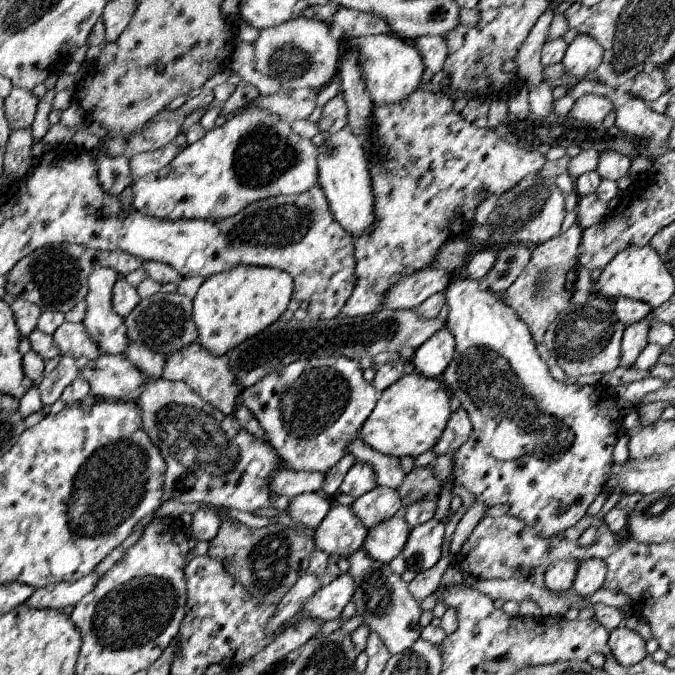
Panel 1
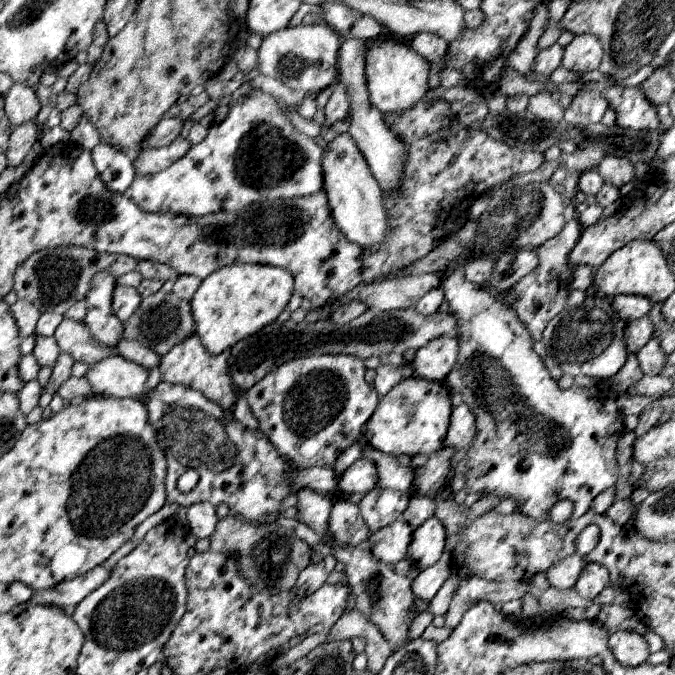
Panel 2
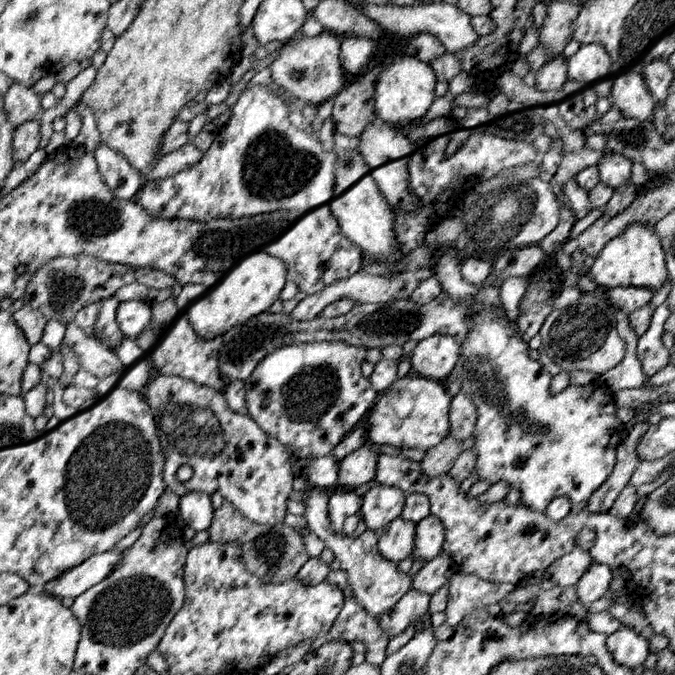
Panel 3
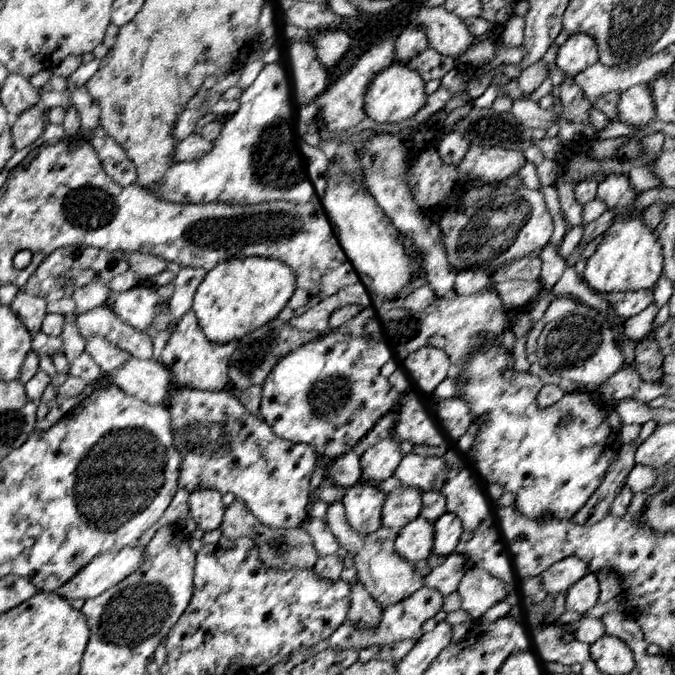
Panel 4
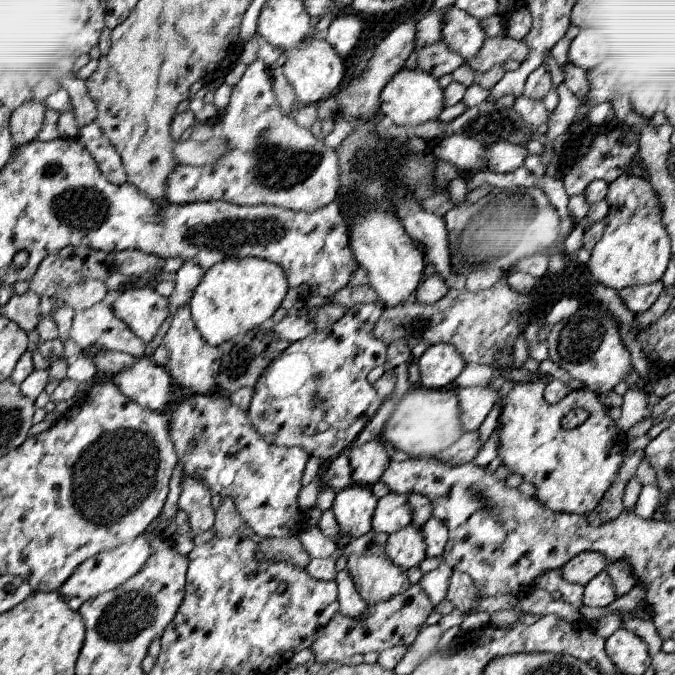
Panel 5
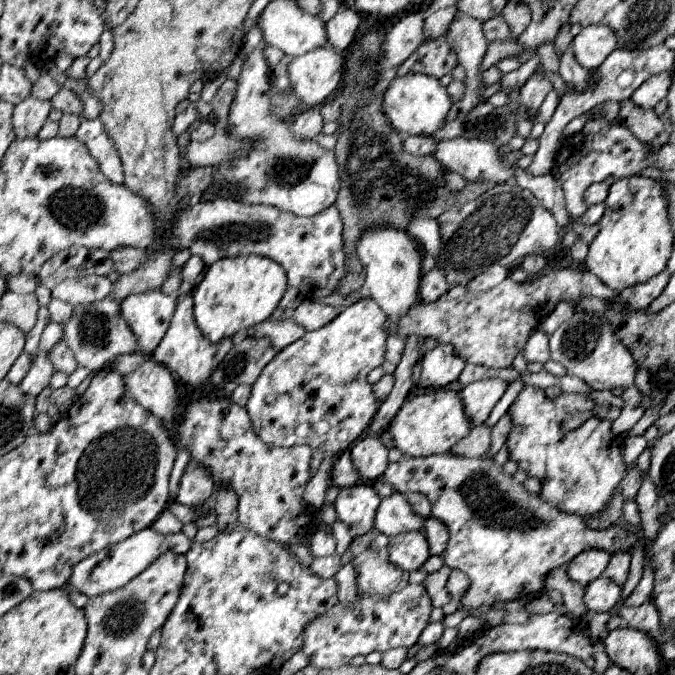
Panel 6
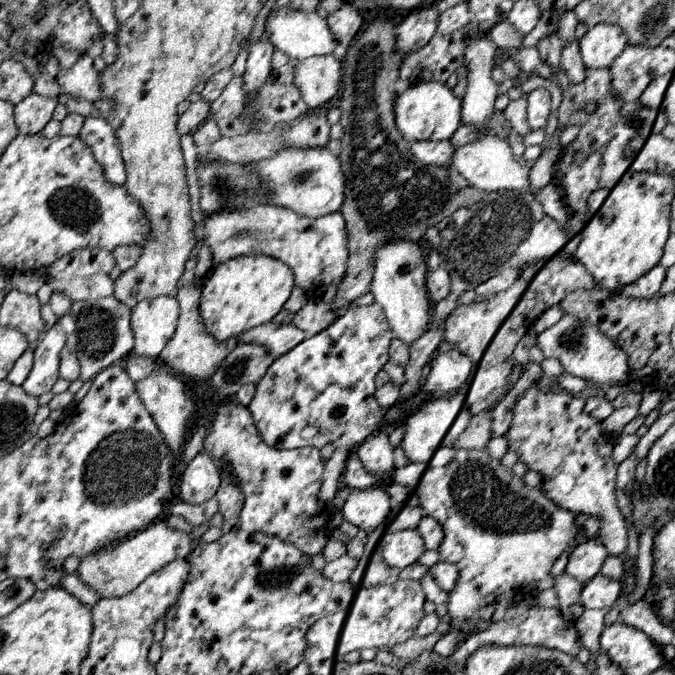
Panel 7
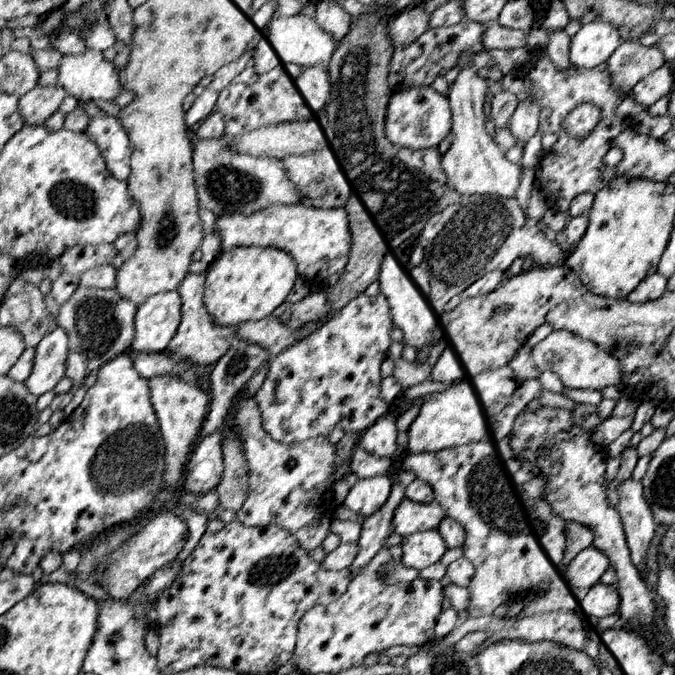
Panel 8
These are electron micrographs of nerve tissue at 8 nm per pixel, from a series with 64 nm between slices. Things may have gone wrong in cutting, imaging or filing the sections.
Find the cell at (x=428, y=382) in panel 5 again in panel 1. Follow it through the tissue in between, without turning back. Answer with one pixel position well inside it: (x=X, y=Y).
(x=431, y=359)

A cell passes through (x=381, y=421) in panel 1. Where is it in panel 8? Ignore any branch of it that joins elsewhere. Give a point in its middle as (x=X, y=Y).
(x=459, y=416)

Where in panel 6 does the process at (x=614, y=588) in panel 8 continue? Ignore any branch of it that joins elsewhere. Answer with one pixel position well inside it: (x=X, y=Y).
(x=603, y=594)

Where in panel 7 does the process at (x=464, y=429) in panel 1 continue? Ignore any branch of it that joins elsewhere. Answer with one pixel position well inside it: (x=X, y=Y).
(x=481, y=390)

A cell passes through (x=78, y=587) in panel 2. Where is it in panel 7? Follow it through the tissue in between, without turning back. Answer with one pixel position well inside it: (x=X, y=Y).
(x=115, y=572)

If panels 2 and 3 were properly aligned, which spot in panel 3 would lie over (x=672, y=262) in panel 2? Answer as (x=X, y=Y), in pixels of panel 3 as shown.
(x=669, y=257)

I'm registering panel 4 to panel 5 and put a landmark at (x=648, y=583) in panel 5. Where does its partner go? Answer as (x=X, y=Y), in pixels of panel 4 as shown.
(x=636, y=588)

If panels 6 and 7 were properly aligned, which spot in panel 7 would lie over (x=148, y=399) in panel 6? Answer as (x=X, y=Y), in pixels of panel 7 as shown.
(x=151, y=401)

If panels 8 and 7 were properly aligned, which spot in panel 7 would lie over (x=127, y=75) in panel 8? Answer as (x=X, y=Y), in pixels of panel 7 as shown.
(x=120, y=81)

